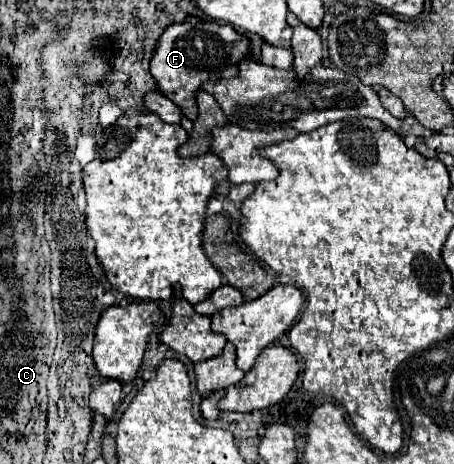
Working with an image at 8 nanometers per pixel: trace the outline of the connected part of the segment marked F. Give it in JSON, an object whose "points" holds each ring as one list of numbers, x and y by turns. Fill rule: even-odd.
{"points":[[215,22,171,24,157,42,157,48,151,58,151,74,159,90,169,100,173,100,189,120,195,120,197,104,193,96,201,88,203,80,233,78,237,74,237,64,243,60,247,52,249,52,249,40,243,34,237,34,235,28,231,26]]}

